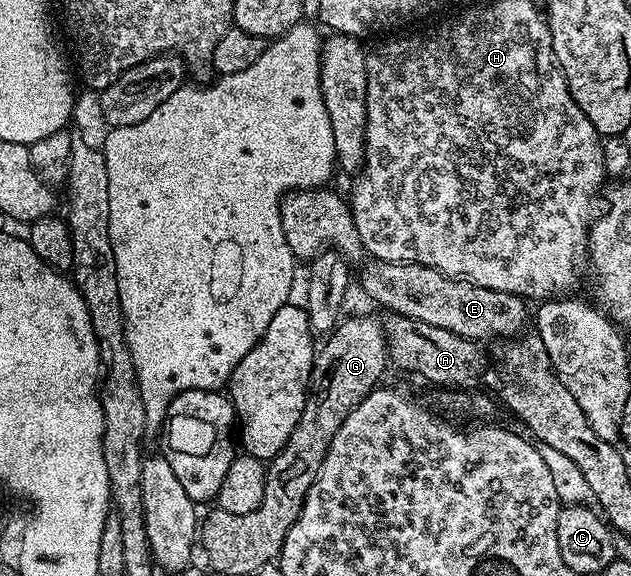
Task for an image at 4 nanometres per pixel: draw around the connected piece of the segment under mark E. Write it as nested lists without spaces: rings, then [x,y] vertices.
[[[368,259],[363,262],[364,270],[360,273],[360,285],[364,293],[372,301],[377,301],[382,308],[392,313],[401,313],[404,317],[418,319],[422,323],[430,323],[434,327],[442,327],[468,341],[484,343],[487,337],[495,339],[512,339],[521,332],[524,324],[529,324],[530,309],[526,306],[525,298],[515,297],[512,293],[494,291],[490,287],[476,285],[473,281],[465,281],[458,277],[449,277],[425,265],[415,265],[413,261],[378,261]]]

